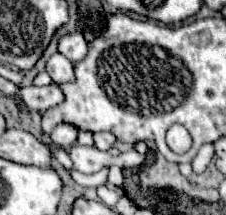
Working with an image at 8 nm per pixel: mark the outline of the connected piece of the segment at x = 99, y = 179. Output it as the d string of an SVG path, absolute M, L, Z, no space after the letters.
M103 168L98 174L92 174L92 176L86 176L86 174L80 174L80 172L74 172L72 170L72 178L80 184L80 186L102 186L107 183L109 169Z

